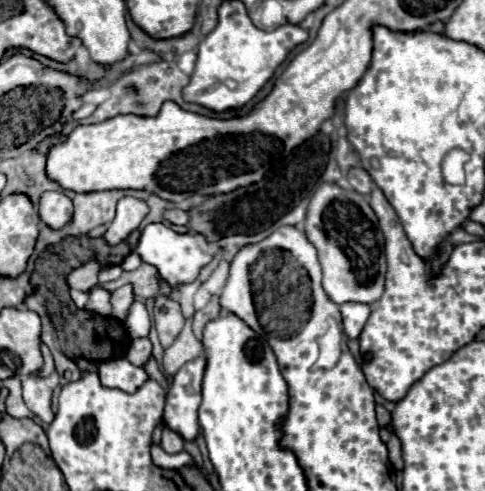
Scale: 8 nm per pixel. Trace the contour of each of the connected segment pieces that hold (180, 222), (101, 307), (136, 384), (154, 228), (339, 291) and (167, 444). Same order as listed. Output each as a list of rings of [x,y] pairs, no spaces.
[[[178,208],[166,210],[166,212],[164,212],[164,218],[166,218],[166,222],[172,224],[172,226],[186,226],[186,224],[188,224],[188,212],[178,210]]]
[[[96,286],[90,292],[90,300],[86,304],[86,310],[96,312],[100,316],[110,316],[110,292],[102,286]]]
[[[114,358],[100,364],[100,382],[108,388],[136,392],[146,380],[148,380],[146,370],[130,364],[126,358]]]
[[[150,224],[142,230],[140,242],[136,246],[138,256],[142,258],[142,262],[148,262],[152,266],[158,268],[160,276],[170,284],[170,286],[178,286],[178,284],[186,284],[198,278],[198,272],[204,264],[210,262],[210,254],[208,254],[208,244],[204,236],[198,236],[196,232],[190,234],[176,234],[168,224]]]
[[[324,182],[312,196],[306,212],[304,232],[312,246],[318,250],[322,264],[322,286],[330,300],[344,302],[376,302],[384,292],[386,258],[384,236],[378,218],[362,194],[344,190],[338,184]]]
[[[164,428],[164,432],[162,432],[162,444],[160,444],[160,446],[162,446],[168,454],[176,454],[176,452],[182,452],[182,450],[184,450],[184,440],[182,440],[176,432]]]

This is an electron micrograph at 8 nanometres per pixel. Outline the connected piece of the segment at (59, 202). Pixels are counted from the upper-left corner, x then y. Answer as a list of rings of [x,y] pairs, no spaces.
[[[44,192],[38,204],[38,212],[40,212],[40,220],[44,224],[48,224],[50,228],[62,228],[66,226],[66,220],[70,220],[74,206],[72,200],[64,194],[64,192]]]

